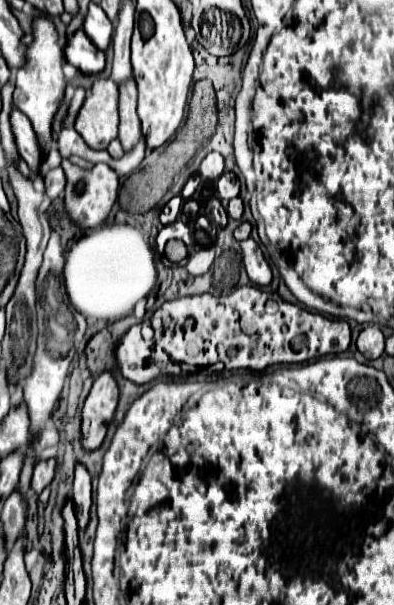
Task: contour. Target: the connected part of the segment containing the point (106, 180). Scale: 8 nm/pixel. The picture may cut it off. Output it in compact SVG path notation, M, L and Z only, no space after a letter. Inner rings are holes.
M63 161L61 167L65 169L65 175L67 175L63 205L65 205L65 213L69 215L69 219L75 221L81 229L91 229L91 227L101 225L107 219L113 203L117 201L117 193L119 193L117 173L113 169L109 169L109 165L105 165L105 163L97 163L93 169L81 169L81 167L71 165L69 161ZM77 183L83 183L81 193L75 193Z

